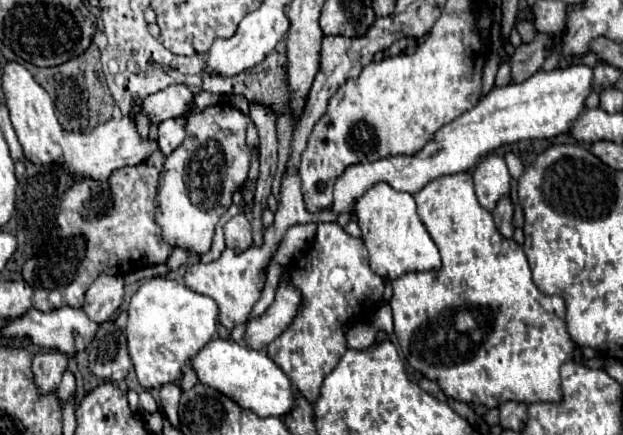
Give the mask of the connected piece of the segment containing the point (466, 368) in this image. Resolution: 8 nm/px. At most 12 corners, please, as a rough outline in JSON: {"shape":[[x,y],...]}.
{"shape":[[470,173],[416,195],[442,269],[392,281],[406,361],[488,409],[560,401],[564,301]]}

